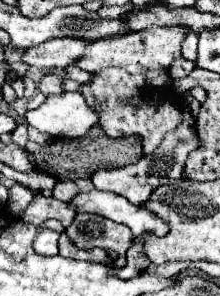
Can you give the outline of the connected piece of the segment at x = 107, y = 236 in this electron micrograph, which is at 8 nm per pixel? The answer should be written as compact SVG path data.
M86 213L74 217L66 233L78 249L102 247L118 253L118 259L114 261L114 267L118 269L126 265L126 251L134 237L126 225L114 223L100 215L86 215Z

